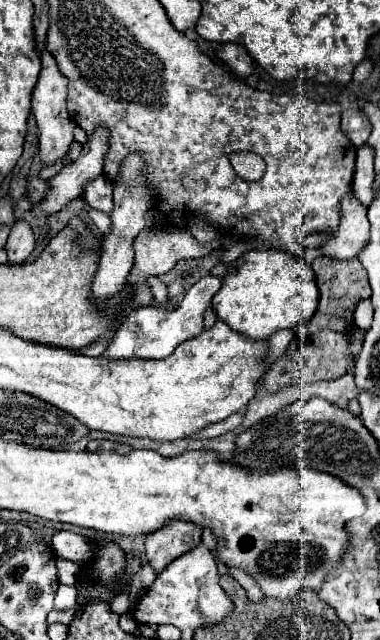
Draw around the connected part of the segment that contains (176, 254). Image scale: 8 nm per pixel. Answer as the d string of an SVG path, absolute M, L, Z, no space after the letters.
M144 229L136 235L134 241L134 253L136 253L136 261L134 267L130 271L128 277L128 291L132 291L132 301L130 307L142 307L142 305L150 305L152 303L152 293L148 289L146 277L148 275L162 275L168 273L176 261L180 259L200 259L204 255L208 255L210 249L202 247L186 229Z

